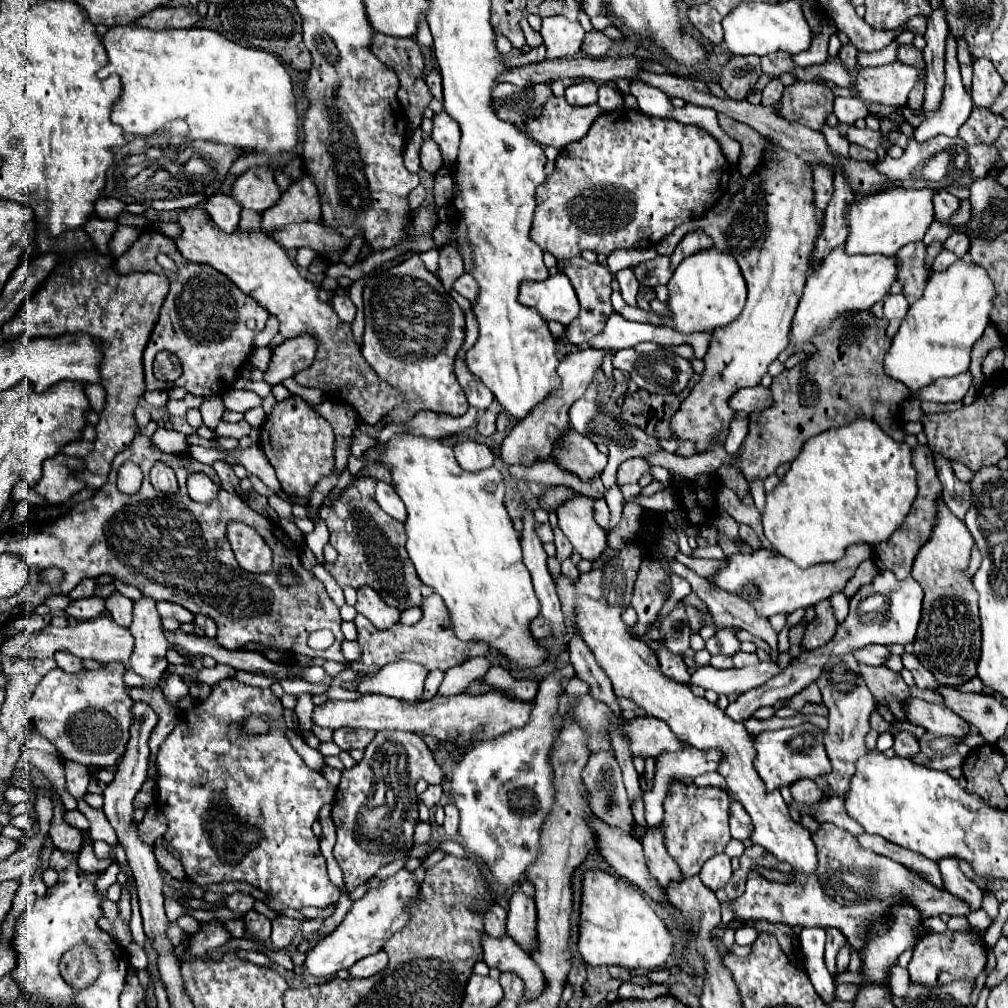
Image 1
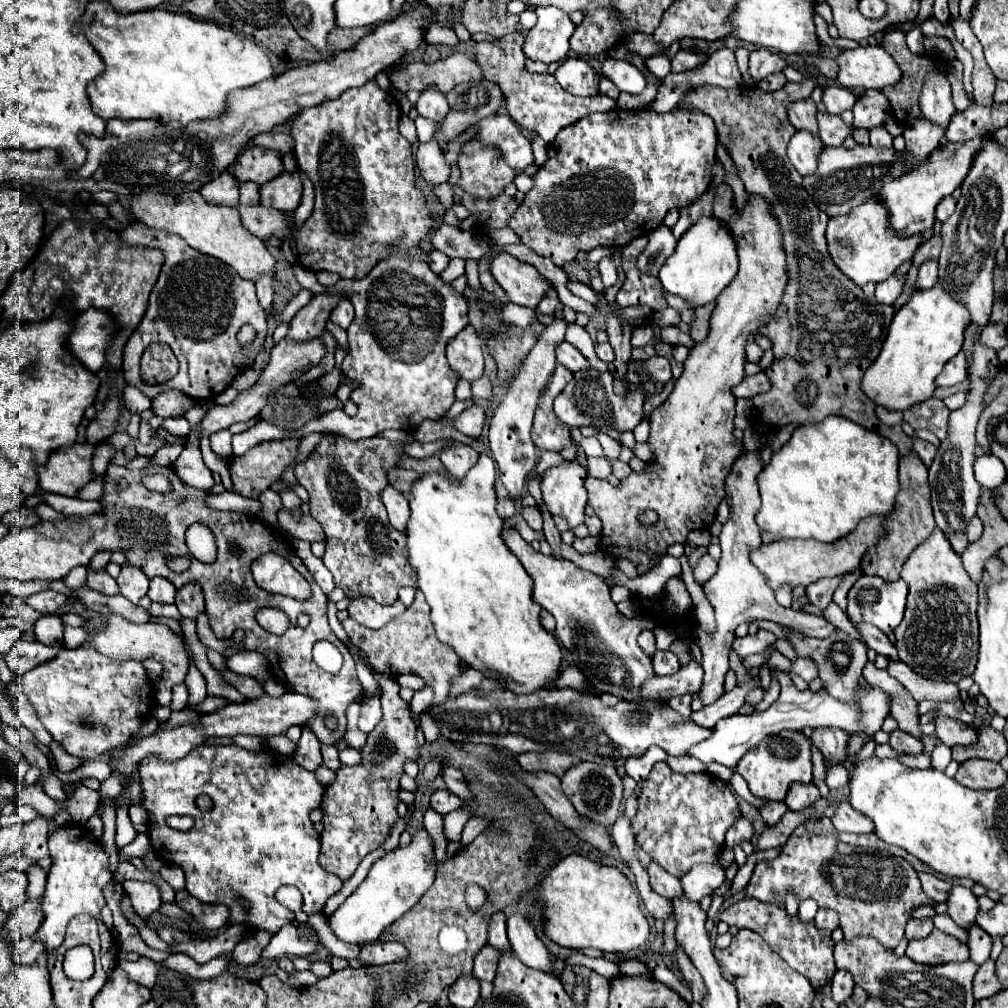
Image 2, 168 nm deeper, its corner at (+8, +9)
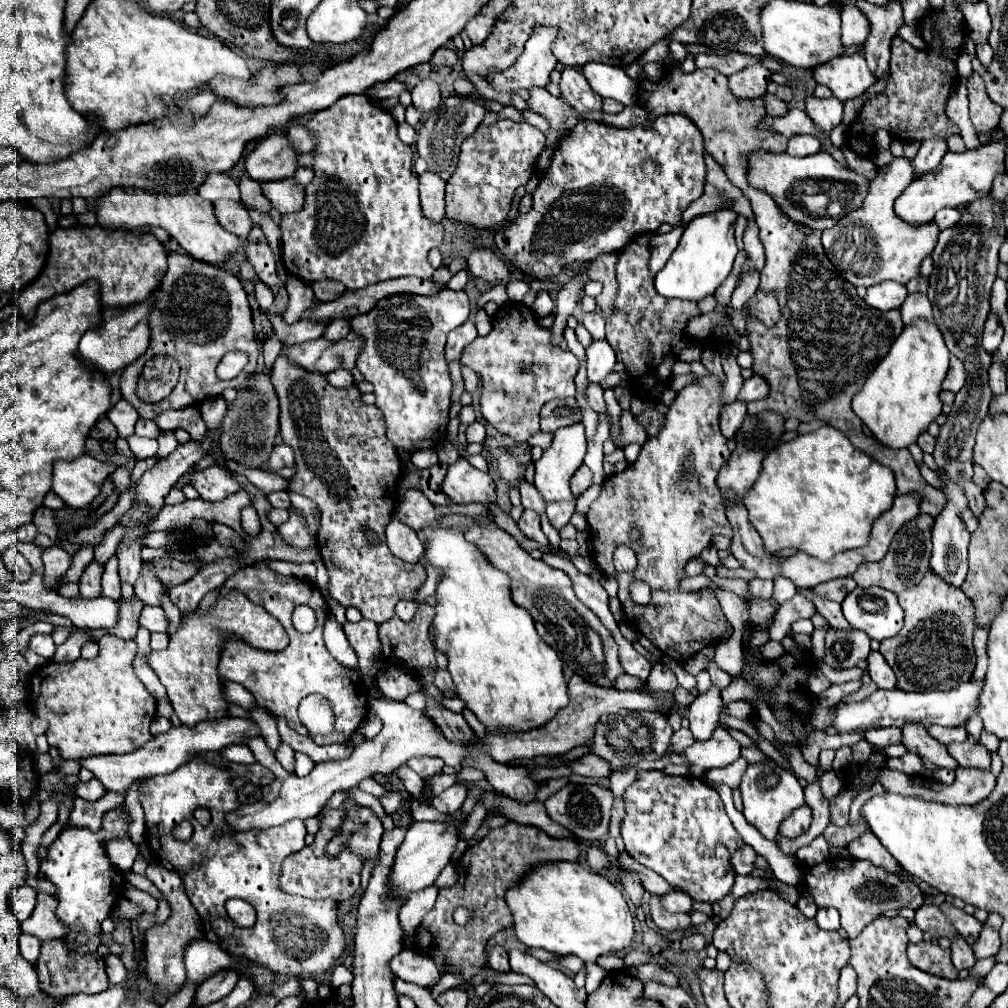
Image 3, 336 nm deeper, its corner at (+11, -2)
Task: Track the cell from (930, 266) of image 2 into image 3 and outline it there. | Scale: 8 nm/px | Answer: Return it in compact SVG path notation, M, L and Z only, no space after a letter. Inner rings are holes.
M910 294L900 310L902 310L904 324L912 324L914 320L930 320L932 322L932 306L930 306L926 294Z

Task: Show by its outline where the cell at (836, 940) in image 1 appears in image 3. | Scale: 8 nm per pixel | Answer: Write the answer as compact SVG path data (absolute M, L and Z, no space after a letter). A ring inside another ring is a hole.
M818 908L816 922L818 922L818 926L824 928L824 930L838 930L838 928L840 928L838 910L836 910L836 908Z

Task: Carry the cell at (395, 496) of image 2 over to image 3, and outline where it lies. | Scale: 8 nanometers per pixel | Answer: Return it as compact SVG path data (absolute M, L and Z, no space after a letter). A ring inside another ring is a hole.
M392 518L386 528L386 544L398 560L408 562L420 562L420 556L424 554L424 544L418 538L418 534L402 524L398 518Z

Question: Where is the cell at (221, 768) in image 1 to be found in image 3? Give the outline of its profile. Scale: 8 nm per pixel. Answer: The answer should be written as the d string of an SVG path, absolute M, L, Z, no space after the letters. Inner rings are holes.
M202 758L190 760L190 764L184 764L182 768L166 774L166 776L154 776L148 780L142 790L140 790L140 802L144 808L146 816L146 840L154 854L160 860L168 860L182 876L186 894L196 908L200 920L202 920L202 930L206 940L220 944L226 952L242 958L250 958L254 962L264 964L266 968L272 968L274 972L280 972L282 976L318 976L330 970L338 958L344 954L346 940L344 940L344 930L338 926L338 902L336 900L308 900L302 896L290 896L284 894L278 886L278 874L280 874L280 864L286 856L298 852L304 848L304 836L306 836L306 826L302 820L290 820L282 826L268 828L268 830L250 830L250 832L224 832L224 816L230 810L236 810L240 806L236 790L230 784L230 774L224 768L216 768ZM196 808L208 808L212 814L212 820L208 826L202 826L194 820L192 812ZM188 820L194 826L194 832L190 840L182 842L172 836L172 830ZM196 862L202 862L198 868L194 866ZM228 898L242 898L250 902L256 910L256 924L252 928L240 928L234 924L234 920L226 914L224 902Z

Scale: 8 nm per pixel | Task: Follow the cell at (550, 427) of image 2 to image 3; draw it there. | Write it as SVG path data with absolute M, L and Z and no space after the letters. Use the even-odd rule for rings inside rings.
M506 302L494 314L492 332L466 346L460 358L464 366L480 374L480 408L484 418L518 442L526 442L532 434L540 432L538 414L548 400L574 396L576 392L574 376L578 372L578 358L572 352L554 348L550 340L552 332L540 326L530 306L524 302Z

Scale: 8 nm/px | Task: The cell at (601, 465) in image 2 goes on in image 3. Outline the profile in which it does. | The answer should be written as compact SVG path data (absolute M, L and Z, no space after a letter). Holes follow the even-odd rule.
M582 464L578 468L578 472L574 472L574 478L570 480L570 490L574 490L574 496L578 496L584 490L588 490L590 484L592 484L592 472L586 464Z

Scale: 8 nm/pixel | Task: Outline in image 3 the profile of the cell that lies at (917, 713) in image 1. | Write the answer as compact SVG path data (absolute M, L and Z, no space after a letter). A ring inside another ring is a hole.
M952 742L948 744L948 752L952 758L958 760L962 768L978 768L978 770L990 770L990 752L978 744L978 742Z

